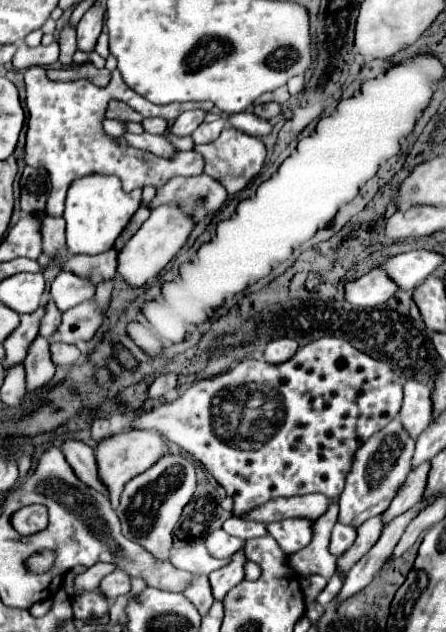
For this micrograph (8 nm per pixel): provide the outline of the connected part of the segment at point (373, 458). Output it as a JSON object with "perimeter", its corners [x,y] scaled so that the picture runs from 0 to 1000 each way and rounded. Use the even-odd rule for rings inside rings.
{"perimeter":[[[879,663],[857,682],[834,688],[834,695],[816,698],[789,723],[789,745],[776,752],[776,771],[758,790],[758,824],[803,837],[821,821],[861,812],[924,742],[924,720],[928,695],[915,688],[915,682],[906,682],[892,663]]]}

